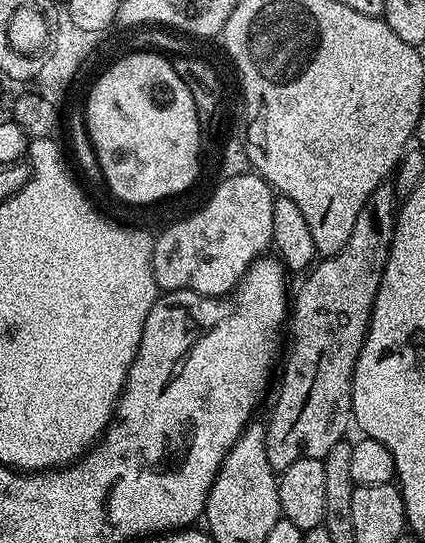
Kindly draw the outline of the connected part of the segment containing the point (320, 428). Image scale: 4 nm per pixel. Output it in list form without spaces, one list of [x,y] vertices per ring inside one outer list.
[[[390,182],[382,183],[373,189],[373,193],[369,193],[369,201],[361,205],[361,213],[357,213],[357,221],[353,225],[353,237],[345,241],[345,249],[336,255],[320,258],[302,276],[304,279],[299,292],[296,295],[294,292],[289,307],[291,348],[287,351],[287,364],[283,367],[283,388],[275,399],[271,423],[266,424],[265,457],[269,457],[269,465],[277,473],[289,469],[289,465],[298,459],[326,459],[333,445],[344,442],[346,435],[343,434],[347,426],[352,426],[351,378],[355,362],[359,360],[359,350],[363,348],[363,338],[367,335],[371,310],[389,257],[396,218],[397,196],[394,186]]]

